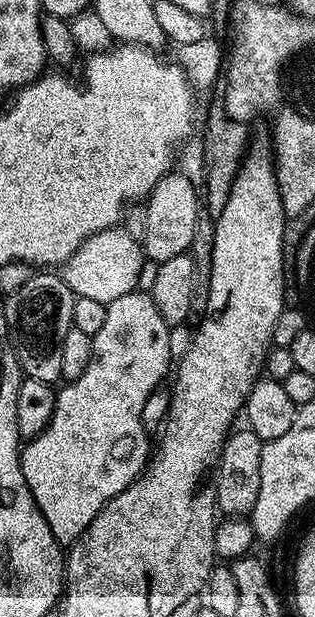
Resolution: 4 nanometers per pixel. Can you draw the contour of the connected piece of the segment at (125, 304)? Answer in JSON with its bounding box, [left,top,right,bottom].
[19,290,173,546]

